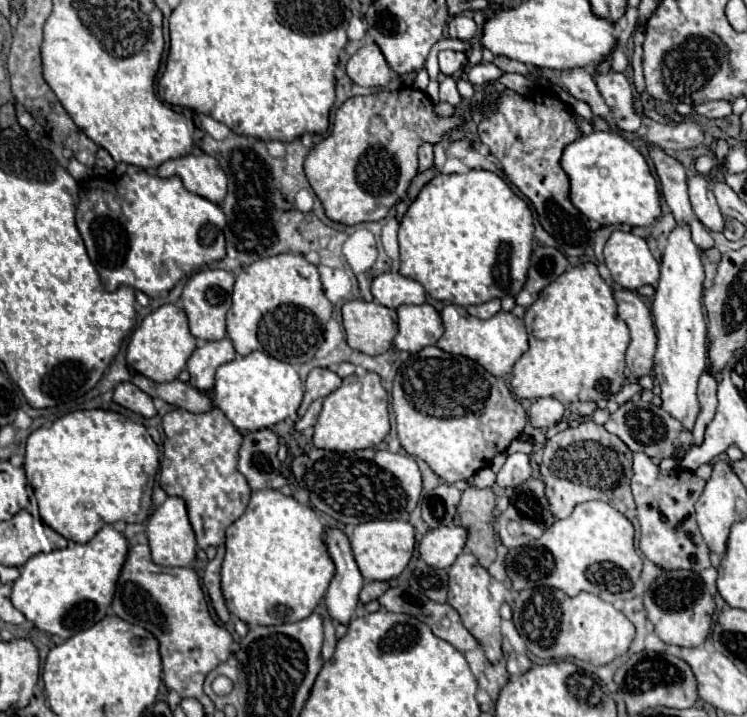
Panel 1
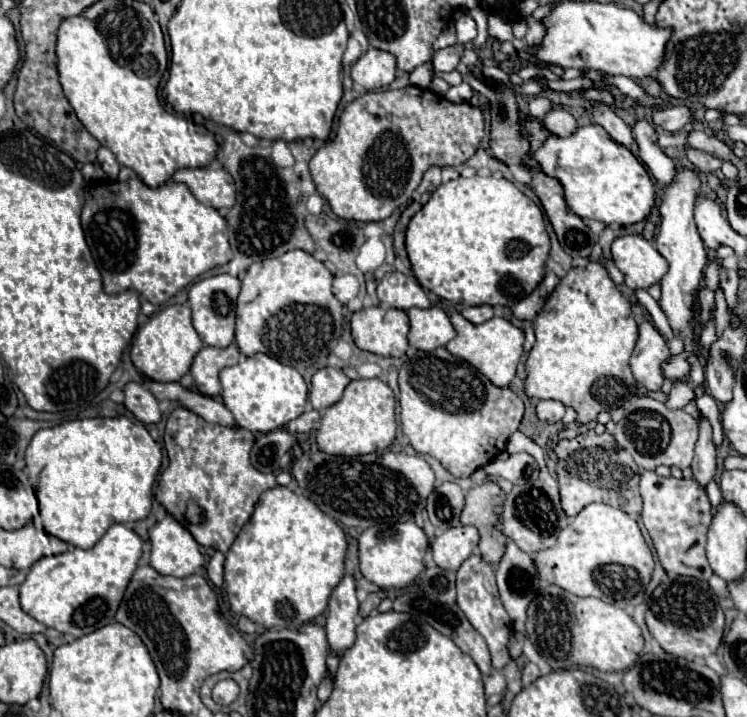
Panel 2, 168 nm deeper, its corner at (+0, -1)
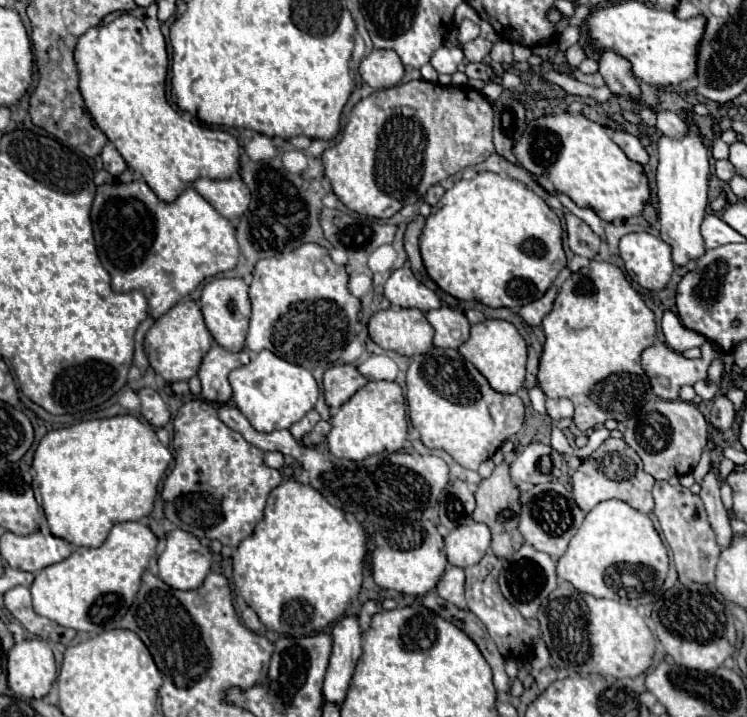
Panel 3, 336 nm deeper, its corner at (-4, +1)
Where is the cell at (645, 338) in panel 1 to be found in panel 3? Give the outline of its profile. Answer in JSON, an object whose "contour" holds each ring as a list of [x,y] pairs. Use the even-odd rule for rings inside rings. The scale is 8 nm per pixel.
{"contour":[[[706,340],[704,344],[702,344],[702,356],[700,358],[696,358],[696,360],[688,360],[688,358],[684,358],[684,356],[680,356],[680,352],[676,352],[676,350],[670,350],[666,344],[662,344],[662,342],[658,342],[658,344],[652,344],[652,346],[648,346],[644,352],[642,352],[642,368],[644,368],[644,372],[646,372],[646,376],[648,376],[648,380],[650,380],[650,386],[652,386],[652,390],[660,396],[660,398],[664,398],[664,400],[674,400],[674,398],[678,398],[678,388],[680,386],[684,386],[684,384],[696,384],[698,380],[704,380],[708,374],[708,366],[712,364],[712,360],[714,358],[718,358],[722,352],[722,348],[720,346],[714,346],[714,342],[710,342],[710,340]]]}

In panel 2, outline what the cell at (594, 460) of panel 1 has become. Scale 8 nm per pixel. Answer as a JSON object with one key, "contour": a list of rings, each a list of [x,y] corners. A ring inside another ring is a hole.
{"contour":[[[590,430],[574,440],[558,442],[554,452],[558,458],[556,474],[566,516],[576,516],[584,506],[592,502],[604,502],[628,514],[642,512],[642,496],[638,492],[640,470],[634,464],[634,458],[614,440],[612,434],[604,432],[598,436],[594,430]]]}

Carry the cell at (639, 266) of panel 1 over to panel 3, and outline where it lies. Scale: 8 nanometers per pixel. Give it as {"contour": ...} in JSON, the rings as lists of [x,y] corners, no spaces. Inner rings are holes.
{"contour":[[[648,232],[626,234],[620,240],[620,258],[628,276],[648,290],[662,290],[674,272],[670,246]]]}

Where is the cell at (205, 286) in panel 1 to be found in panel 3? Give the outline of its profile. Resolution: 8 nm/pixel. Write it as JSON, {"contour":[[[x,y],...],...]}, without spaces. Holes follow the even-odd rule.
{"contour":[[[214,278],[202,288],[200,310],[212,338],[230,352],[240,352],[244,348],[244,338],[250,322],[250,302],[248,286],[242,278]]]}

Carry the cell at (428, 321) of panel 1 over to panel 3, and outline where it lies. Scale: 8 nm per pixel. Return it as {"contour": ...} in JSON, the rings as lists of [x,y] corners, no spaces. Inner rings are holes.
{"contour":[[[442,306],[426,312],[426,318],[434,328],[434,346],[438,348],[458,348],[470,334],[468,318],[460,310]]]}

